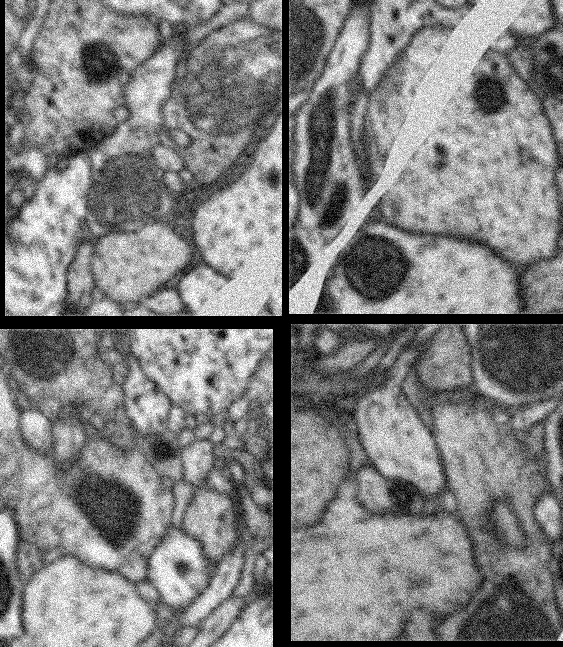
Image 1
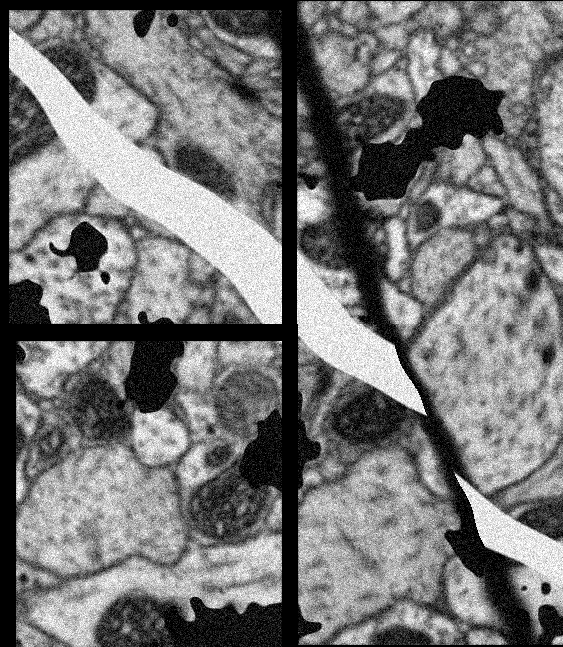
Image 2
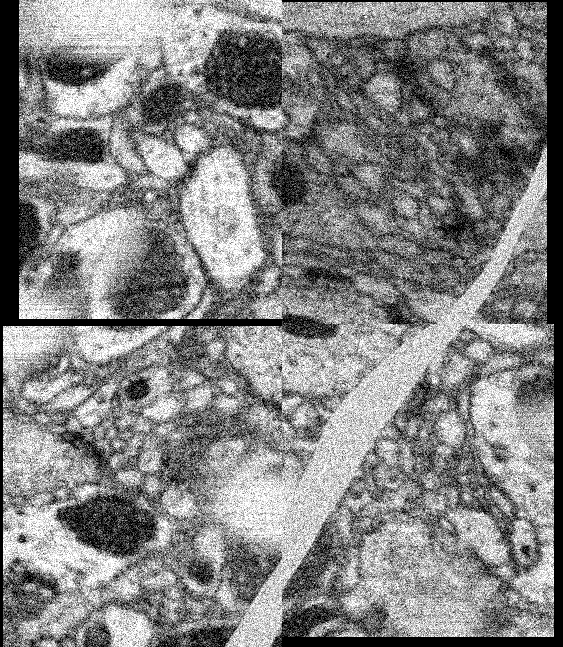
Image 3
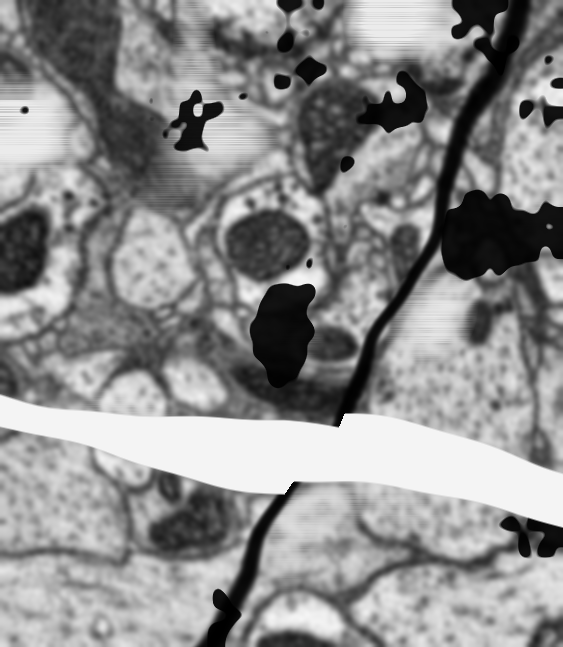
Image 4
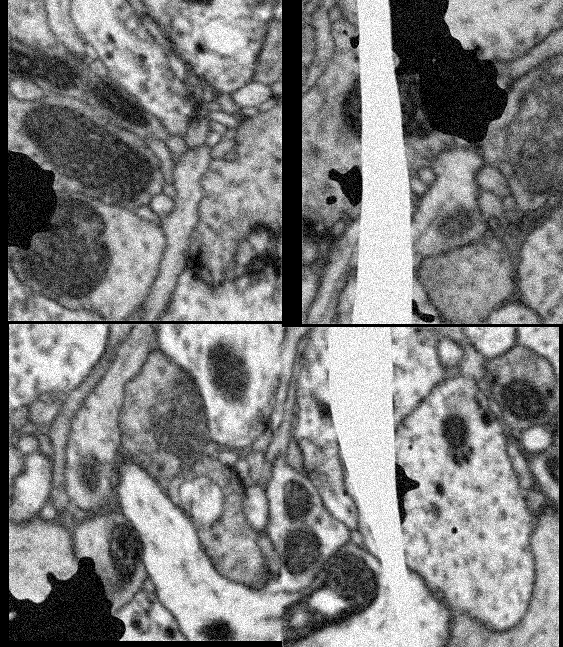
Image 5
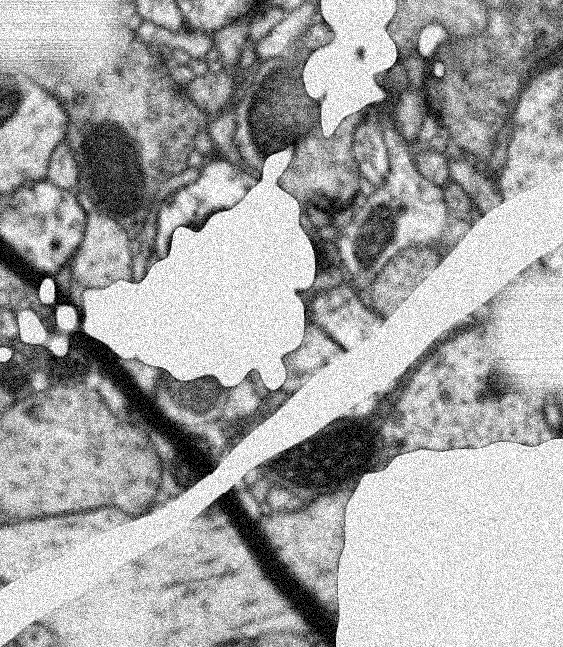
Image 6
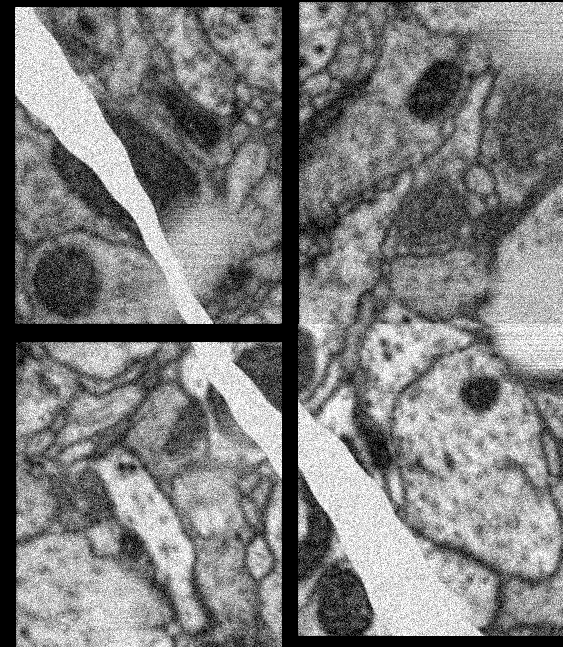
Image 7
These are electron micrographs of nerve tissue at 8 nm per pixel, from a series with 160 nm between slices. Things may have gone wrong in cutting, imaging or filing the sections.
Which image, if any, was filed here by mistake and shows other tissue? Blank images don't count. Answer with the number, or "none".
3

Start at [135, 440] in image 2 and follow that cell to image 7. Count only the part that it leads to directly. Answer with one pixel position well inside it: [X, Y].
[139, 504]

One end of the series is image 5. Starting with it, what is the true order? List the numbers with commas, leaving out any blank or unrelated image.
5, 7, 1, 4, 6, 2

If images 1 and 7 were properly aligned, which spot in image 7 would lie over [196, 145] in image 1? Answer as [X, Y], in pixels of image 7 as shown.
[515, 164]

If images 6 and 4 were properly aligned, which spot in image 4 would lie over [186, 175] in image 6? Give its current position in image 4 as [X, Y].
[248, 181]

